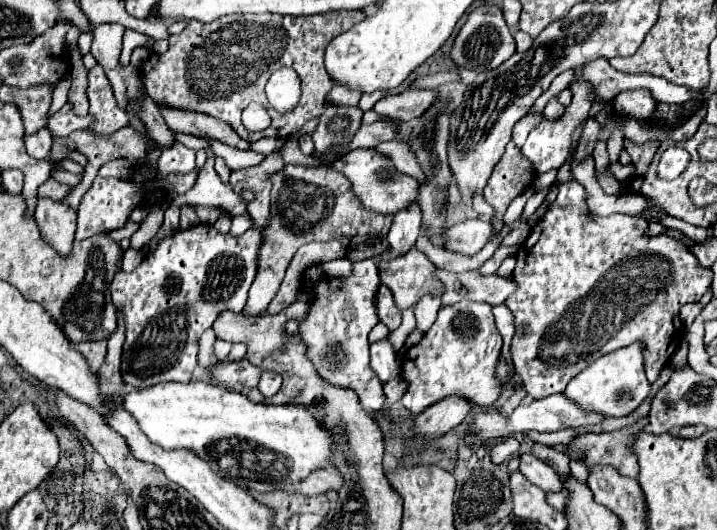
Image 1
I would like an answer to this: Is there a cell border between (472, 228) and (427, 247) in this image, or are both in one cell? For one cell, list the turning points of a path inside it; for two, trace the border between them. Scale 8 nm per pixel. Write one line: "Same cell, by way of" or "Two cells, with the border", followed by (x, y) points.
Two cells, with the border (440, 244), (447, 251), (472, 257), (479, 253), (493, 237)

